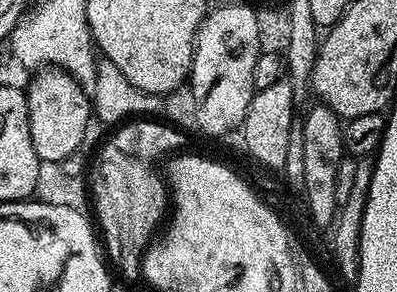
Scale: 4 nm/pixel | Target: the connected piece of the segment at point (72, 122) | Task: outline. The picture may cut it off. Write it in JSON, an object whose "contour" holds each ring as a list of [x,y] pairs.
{"contour":[[[46,67],[38,70],[32,76],[29,87],[24,88],[29,110],[29,128],[31,129],[31,145],[35,145],[35,153],[41,162],[61,162],[71,153],[82,150],[81,142],[89,131],[89,119],[91,123],[91,99],[86,88],[80,87],[66,71],[60,71],[58,67]]]}

